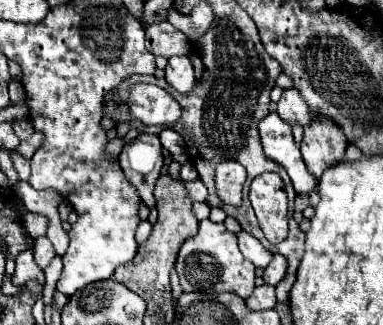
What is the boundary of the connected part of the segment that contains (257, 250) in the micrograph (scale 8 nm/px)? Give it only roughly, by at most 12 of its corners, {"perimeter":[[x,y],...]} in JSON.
{"perimeter":[[238,233],[242,255],[256,267],[266,267],[272,255],[256,237]]}

